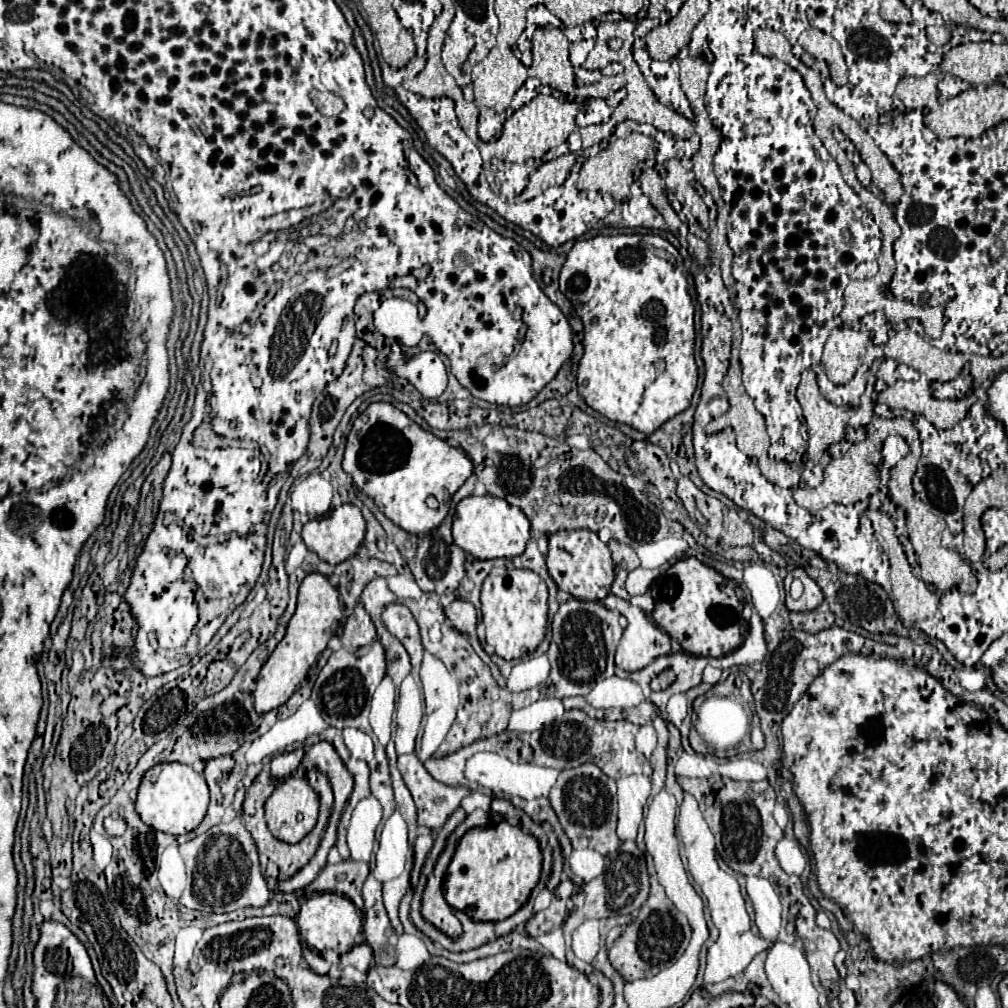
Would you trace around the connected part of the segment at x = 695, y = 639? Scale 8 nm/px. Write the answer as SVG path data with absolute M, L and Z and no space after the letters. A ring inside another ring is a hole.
M684 558L668 568L658 580L652 582L650 594L656 602L656 624L674 638L684 652L696 656L724 656L744 642L740 634L742 624L742 600L736 596L734 584L720 572L704 566L696 558Z

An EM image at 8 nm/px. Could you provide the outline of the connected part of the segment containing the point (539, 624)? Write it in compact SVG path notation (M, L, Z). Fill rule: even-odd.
M516 568L506 570L502 574L494 574L494 576L490 574L482 586L482 622L486 626L486 642L494 646L500 658L512 660L512 658L522 658L534 652L544 640L546 624L548 624L548 588L544 580L532 570L516 570Z

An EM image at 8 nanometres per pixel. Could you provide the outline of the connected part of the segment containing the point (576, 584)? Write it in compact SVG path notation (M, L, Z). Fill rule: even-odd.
M564 530L550 536L546 564L558 588L578 600L600 602L610 594L610 586L614 582L614 562L608 546L592 530Z

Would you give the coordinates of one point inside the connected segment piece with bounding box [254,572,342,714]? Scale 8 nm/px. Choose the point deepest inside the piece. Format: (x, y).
(318, 614)

